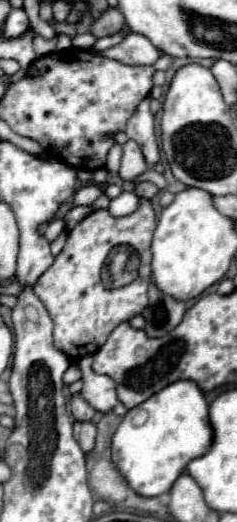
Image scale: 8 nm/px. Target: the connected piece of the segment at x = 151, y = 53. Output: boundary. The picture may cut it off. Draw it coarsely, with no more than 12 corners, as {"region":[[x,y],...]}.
{"region":[[129,33],[103,55],[127,65],[153,65],[159,49]]}

